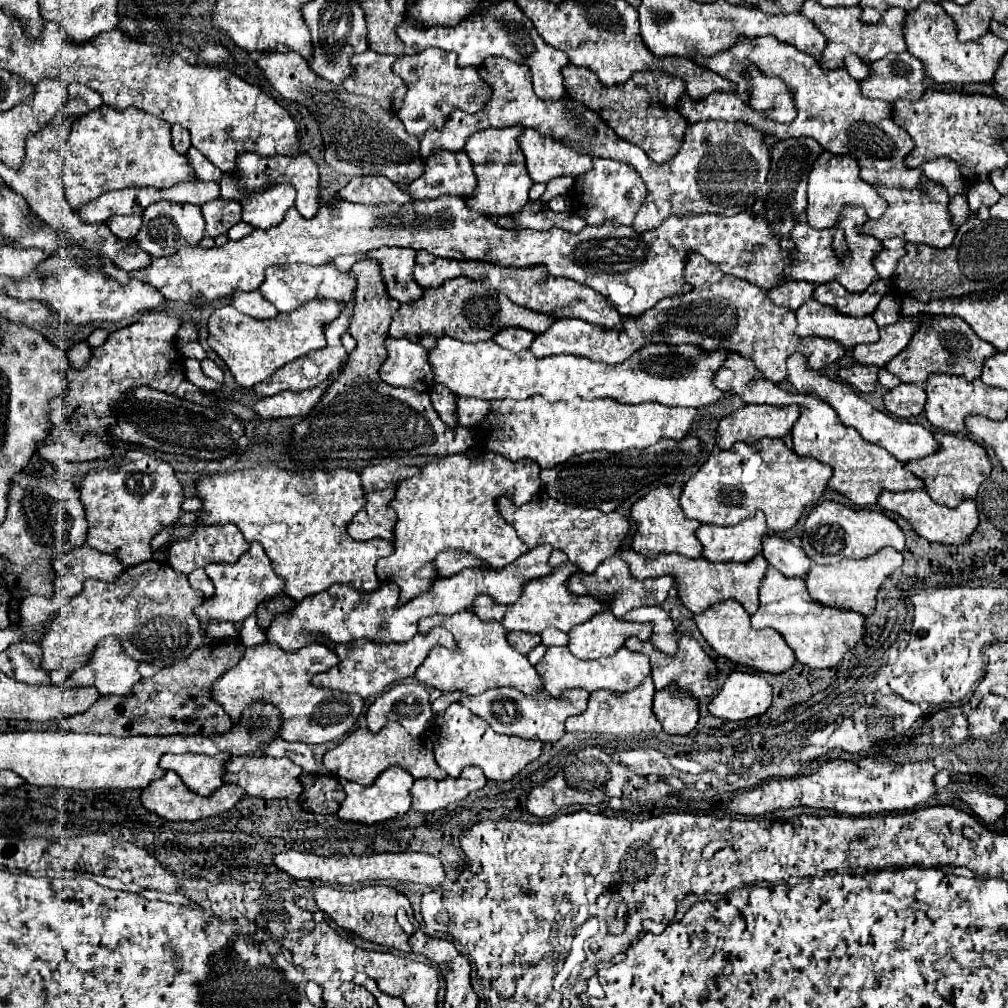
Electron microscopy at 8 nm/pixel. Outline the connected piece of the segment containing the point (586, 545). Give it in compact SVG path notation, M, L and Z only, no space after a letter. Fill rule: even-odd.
M538 494L520 508L514 506L514 502L510 502L508 498L500 498L498 510L502 518L518 532L518 538L528 548L550 544L552 548L562 550L568 556L568 560L582 568L586 574L592 574L606 558L614 556L630 532L628 516L622 516L620 512L604 514L602 510L594 508L570 506L552 500L548 494Z

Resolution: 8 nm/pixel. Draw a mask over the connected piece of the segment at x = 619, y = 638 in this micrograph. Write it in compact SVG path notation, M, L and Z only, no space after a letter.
M606 610L596 614L590 622L574 626L568 636L568 648L576 658L594 660L612 656L630 636L636 636L638 640L650 640L650 626L622 622L610 610Z

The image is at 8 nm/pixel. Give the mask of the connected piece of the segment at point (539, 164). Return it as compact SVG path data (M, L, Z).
M530 128L520 136L520 148L526 156L526 166L534 182L548 182L558 176L576 178L592 166L592 158L588 154L578 154L560 146L560 142L552 142L552 138L542 138L542 134Z

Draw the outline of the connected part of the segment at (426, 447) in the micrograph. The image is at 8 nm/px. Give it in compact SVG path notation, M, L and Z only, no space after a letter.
M372 258L356 262L352 266L352 274L356 276L356 290L354 290L356 302L354 302L354 314L350 318L348 332L356 340L356 348L348 354L348 360L342 366L340 374L328 384L328 388L324 390L314 410L306 418L302 418L296 426L292 426L292 434L286 444L286 454L296 464L296 470L334 468L334 466L340 466L340 464L334 464L340 460L356 464L360 460L386 458L386 456L390 458L448 456L448 454L462 454L470 450L474 446L472 430L466 430L462 426L458 426L458 430L446 430L446 426L442 426L442 420L438 420L438 414L434 414L428 394L418 394L416 390L402 390L402 388L384 384L378 378L378 370L388 356L384 342L388 338L390 320L400 304L386 294L386 284L382 282L378 262L374 262Z

